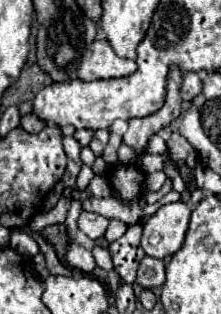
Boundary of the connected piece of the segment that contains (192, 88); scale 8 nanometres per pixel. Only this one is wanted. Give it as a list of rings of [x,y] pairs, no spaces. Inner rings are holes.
[[[186,72],[182,82],[182,100],[194,100],[198,92],[202,92],[202,80],[198,78],[196,72]]]

